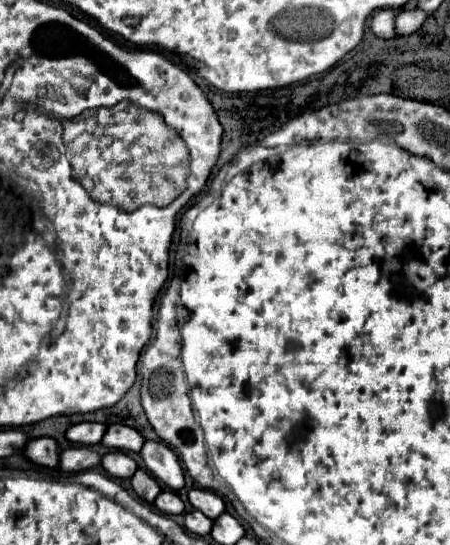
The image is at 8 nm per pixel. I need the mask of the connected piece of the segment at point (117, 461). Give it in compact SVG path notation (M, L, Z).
M109 451L107 455L103 455L101 459L101 465L103 469L113 475L113 477L119 477L119 479L127 479L127 477L133 477L133 473L137 471L137 463L121 453L121 451Z

